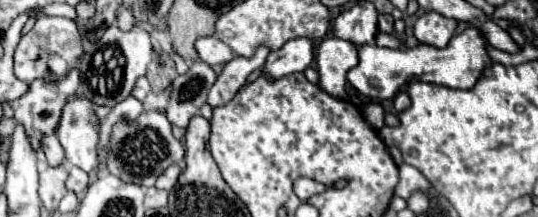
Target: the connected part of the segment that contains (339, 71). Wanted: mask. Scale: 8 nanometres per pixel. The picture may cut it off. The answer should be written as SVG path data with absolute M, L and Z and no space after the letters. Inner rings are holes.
M325 37L315 51L315 61L319 73L317 85L335 99L347 99L345 75L359 61L357 47L337 37Z

